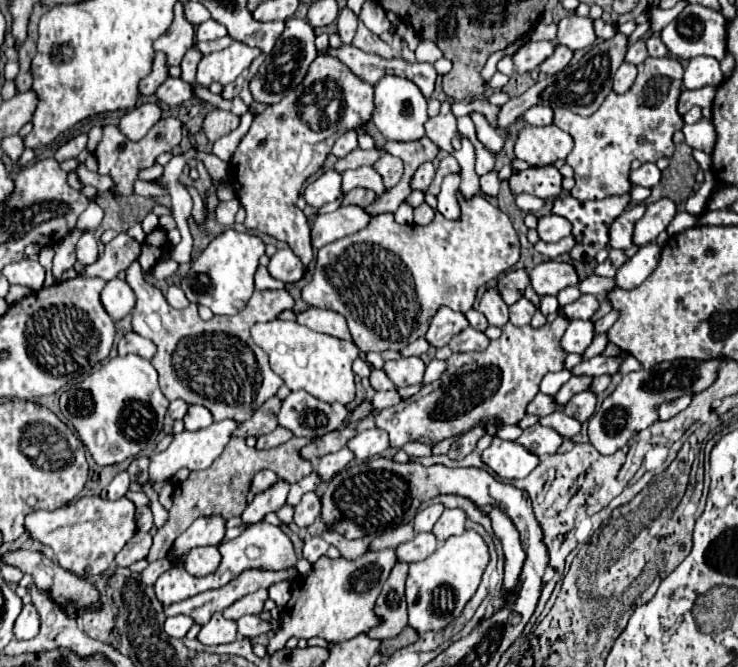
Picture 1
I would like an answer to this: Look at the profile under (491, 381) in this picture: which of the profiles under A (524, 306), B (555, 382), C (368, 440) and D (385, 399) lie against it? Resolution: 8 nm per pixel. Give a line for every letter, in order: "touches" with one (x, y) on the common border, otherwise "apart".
A: touches (517, 325)
B: touches (545, 375)
C: touches (385, 432)
D: touches (390, 406)

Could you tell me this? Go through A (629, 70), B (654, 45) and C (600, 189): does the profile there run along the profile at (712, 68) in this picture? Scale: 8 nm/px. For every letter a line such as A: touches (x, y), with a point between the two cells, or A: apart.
A: apart
B: apart
C: touches (682, 78)

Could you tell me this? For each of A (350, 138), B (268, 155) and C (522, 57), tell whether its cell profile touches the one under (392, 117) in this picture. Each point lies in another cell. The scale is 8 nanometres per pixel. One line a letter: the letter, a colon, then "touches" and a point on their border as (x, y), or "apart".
A: apart
B: touches (374, 103)
C: apart

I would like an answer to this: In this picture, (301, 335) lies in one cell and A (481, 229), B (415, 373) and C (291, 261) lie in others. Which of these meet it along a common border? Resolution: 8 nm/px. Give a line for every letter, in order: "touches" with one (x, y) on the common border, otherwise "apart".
A: touches (356, 345)
B: apart
C: apart

